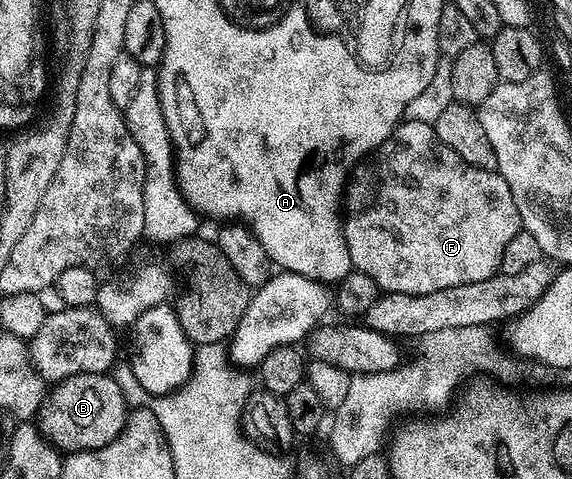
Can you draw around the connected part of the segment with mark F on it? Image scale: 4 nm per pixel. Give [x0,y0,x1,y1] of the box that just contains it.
[343,121,522,294]

